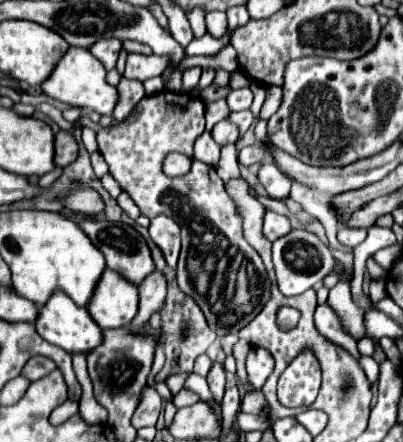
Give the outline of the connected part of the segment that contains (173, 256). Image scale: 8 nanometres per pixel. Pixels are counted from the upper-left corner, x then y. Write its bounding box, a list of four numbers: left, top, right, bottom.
[149,215,181,267]

